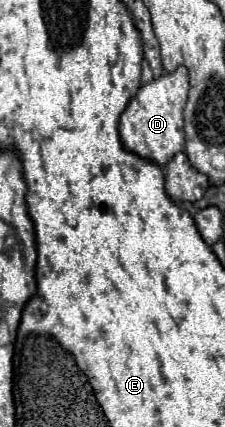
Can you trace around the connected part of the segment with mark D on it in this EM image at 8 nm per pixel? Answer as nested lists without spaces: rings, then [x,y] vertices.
[[[179,66],[175,72],[165,72],[159,78],[153,78],[129,100],[125,112],[119,120],[119,134],[127,150],[153,160],[157,164],[165,164],[177,152],[185,148],[185,132],[183,132],[183,108],[187,102],[189,76],[187,68]]]

